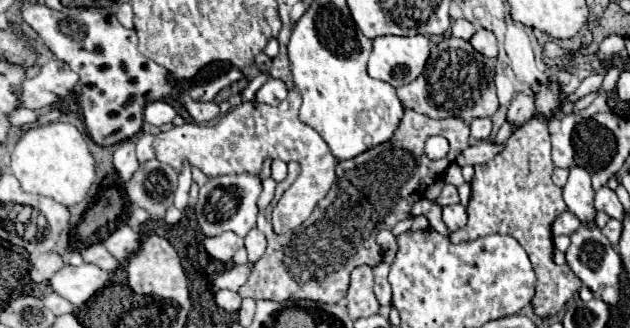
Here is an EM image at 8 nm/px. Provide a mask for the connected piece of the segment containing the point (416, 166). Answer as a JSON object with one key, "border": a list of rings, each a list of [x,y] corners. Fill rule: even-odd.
{"border":[[[405,109],[405,115],[403,115],[395,135],[387,143],[381,143],[381,145],[377,145],[377,147],[373,147],[373,149],[369,149],[369,151],[365,151],[353,159],[337,163],[337,181],[327,195],[327,199],[331,199],[331,201],[325,207],[317,205],[317,211],[315,211],[315,213],[329,213],[329,229],[321,219],[319,221],[311,219],[311,221],[305,221],[301,225],[301,229],[295,229],[293,235],[291,233],[277,235],[271,229],[271,211],[269,211],[271,207],[267,207],[265,211],[259,213],[257,227],[265,233],[269,247],[263,253],[263,257],[255,263],[247,283],[239,289],[239,295],[241,297],[253,297],[253,299],[273,299],[273,301],[311,299],[311,301],[323,301],[323,303],[339,303],[349,289],[349,277],[357,265],[375,267],[383,261],[385,251],[375,243],[375,235],[377,235],[379,227],[393,229],[401,219],[405,219],[409,215],[411,205],[425,195],[425,189],[433,181],[439,181],[443,177],[445,169],[467,147],[469,147],[469,123],[465,119],[461,119],[461,117],[431,119],[427,115],[415,113],[413,109]],[[431,135],[441,135],[451,145],[451,151],[441,161],[429,161],[423,153],[423,145]],[[333,197],[339,197],[339,211],[333,209]]]}

